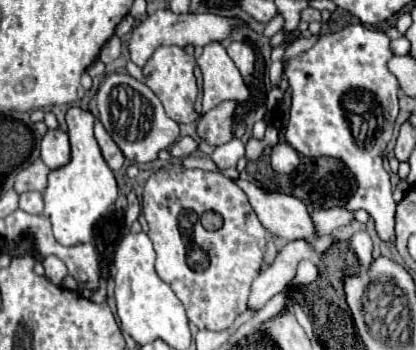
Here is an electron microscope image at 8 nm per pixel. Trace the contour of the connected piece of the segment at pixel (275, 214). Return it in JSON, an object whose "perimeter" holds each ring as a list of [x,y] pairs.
{"perimeter":[[[237,179],[237,185],[247,193],[249,197],[249,203],[255,211],[255,215],[259,217],[261,225],[281,243],[287,243],[287,241],[295,241],[295,239],[303,239],[307,243],[311,243],[313,251],[317,255],[323,255],[325,251],[329,251],[339,239],[331,237],[331,235],[317,235],[317,229],[315,229],[315,223],[311,221],[309,217],[309,211],[307,207],[293,195],[281,195],[281,193],[263,193],[263,189],[259,189],[259,185],[251,183],[251,181],[241,181]]]}

